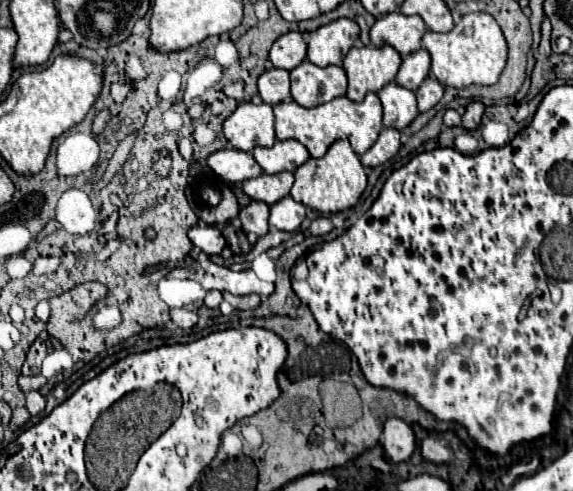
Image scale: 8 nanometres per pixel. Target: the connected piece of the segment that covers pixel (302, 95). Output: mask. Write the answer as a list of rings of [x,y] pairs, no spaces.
[[[305,60],[291,70],[291,96],[299,106],[315,108],[347,90],[347,74],[339,66],[319,68]]]

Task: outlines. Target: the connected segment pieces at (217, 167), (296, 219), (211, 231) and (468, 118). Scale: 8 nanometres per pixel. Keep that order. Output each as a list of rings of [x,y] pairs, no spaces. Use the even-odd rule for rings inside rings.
[[[235,148],[211,154],[207,158],[207,166],[227,184],[239,184],[249,178],[257,178],[263,172],[251,154],[239,152]]]
[[[291,196],[279,200],[275,206],[271,206],[271,216],[269,224],[277,230],[285,232],[295,232],[305,218],[305,206],[295,202]]]
[[[197,222],[197,226],[193,226],[189,230],[189,240],[193,242],[195,248],[199,248],[201,252],[213,256],[213,254],[221,254],[223,246],[225,246],[225,238],[221,234],[221,230],[217,226],[209,226],[205,222]]]
[[[471,102],[463,114],[463,128],[465,130],[477,130],[481,124],[483,112],[485,112],[485,106],[481,102]]]

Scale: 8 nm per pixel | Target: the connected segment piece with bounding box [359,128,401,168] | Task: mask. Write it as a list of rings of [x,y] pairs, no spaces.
[[[383,128],[377,142],[363,154],[359,156],[361,164],[363,166],[369,166],[369,168],[375,168],[383,162],[387,162],[389,158],[393,158],[397,152],[399,152],[399,146],[401,146],[401,134],[399,130],[395,128]]]

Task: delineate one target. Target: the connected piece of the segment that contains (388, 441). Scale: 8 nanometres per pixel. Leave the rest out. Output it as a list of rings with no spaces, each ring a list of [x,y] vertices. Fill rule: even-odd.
[[[389,418],[383,430],[383,448],[393,462],[407,460],[415,450],[415,434],[411,426],[401,418]]]

